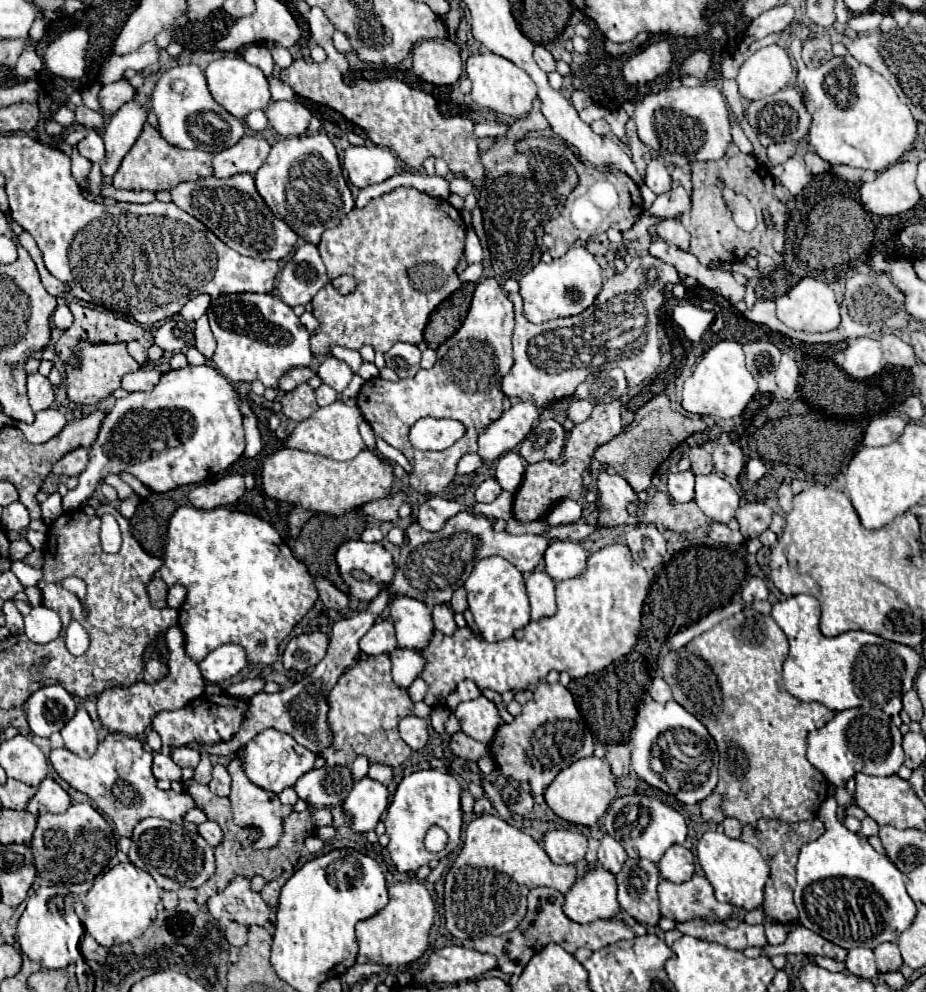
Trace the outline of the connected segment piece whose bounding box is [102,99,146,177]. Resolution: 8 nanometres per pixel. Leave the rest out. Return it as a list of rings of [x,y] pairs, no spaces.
[[[136,99],[122,105],[110,117],[102,135],[104,145],[106,145],[106,159],[102,165],[104,177],[112,177],[118,171],[120,161],[138,139],[138,133],[142,131],[144,123],[146,123],[146,111],[140,107]]]

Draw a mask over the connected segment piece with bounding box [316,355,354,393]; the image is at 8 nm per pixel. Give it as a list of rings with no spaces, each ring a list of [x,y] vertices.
[[[328,355],[328,357],[324,359],[324,363],[318,367],[316,375],[322,379],[322,383],[330,385],[330,387],[336,389],[338,393],[342,393],[342,389],[344,389],[344,387],[350,383],[350,379],[354,377],[352,369],[350,369],[344,361],[340,361],[340,359],[332,357],[332,355]]]

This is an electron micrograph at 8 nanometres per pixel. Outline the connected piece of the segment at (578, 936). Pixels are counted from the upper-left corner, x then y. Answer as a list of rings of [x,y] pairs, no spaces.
[[[538,887],[530,891],[528,897],[528,913],[522,919],[522,923],[518,925],[518,929],[498,935],[498,937],[482,937],[474,941],[474,949],[478,949],[480,953],[492,953],[498,959],[498,969],[502,969],[508,975],[520,975],[522,969],[528,965],[528,961],[548,943],[558,943],[560,947],[564,947],[568,953],[574,953],[578,947],[586,947],[592,951],[598,951],[606,945],[612,945],[616,941],[622,939],[634,939],[636,933],[620,919],[598,919],[594,923],[588,925],[580,925],[570,921],[564,913],[562,913],[562,899],[564,895],[558,893],[556,889],[546,889],[546,887]]]

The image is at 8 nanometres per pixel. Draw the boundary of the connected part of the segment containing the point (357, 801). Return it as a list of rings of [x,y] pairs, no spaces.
[[[364,777],[354,783],[342,807],[348,815],[352,815],[352,829],[368,833],[376,827],[380,815],[388,807],[388,789],[382,783]]]

